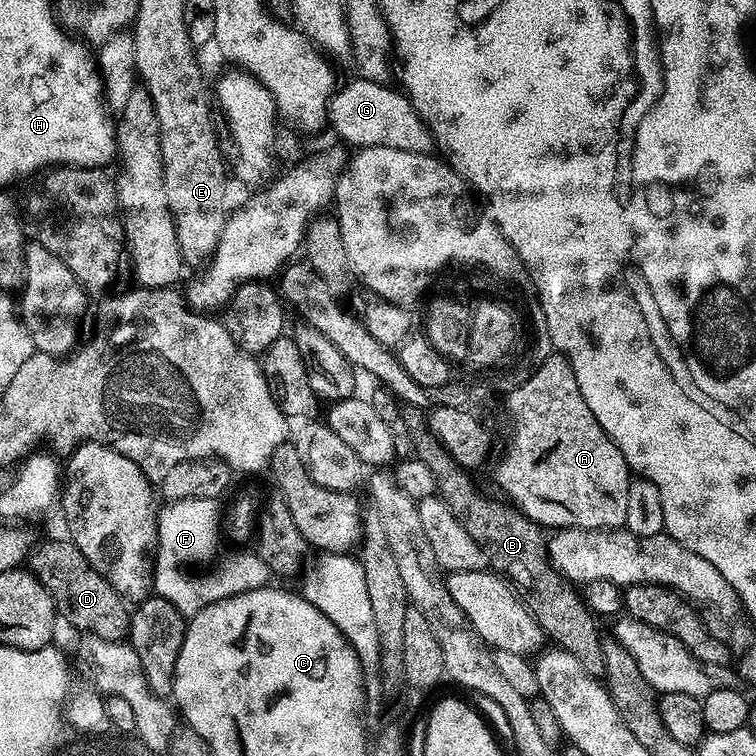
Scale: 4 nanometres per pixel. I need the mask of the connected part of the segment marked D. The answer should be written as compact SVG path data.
M54 538L36 545L29 551L28 568L36 576L55 603L57 613L79 631L94 632L99 637L121 640L131 627L131 613L124 598L106 578L89 564L89 560L67 538Z

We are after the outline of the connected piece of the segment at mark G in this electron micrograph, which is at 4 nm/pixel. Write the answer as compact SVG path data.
M355 78L348 85L337 87L333 91L328 101L327 123L332 124L332 128L337 132L339 139L345 145L353 149L361 148L393 148L394 150L406 150L407 152L427 152L431 153L434 148L434 137L432 129L427 128L422 122L422 118L414 110L412 101L408 99L403 91L395 92L392 88L387 88L384 82L379 79L365 80Z

